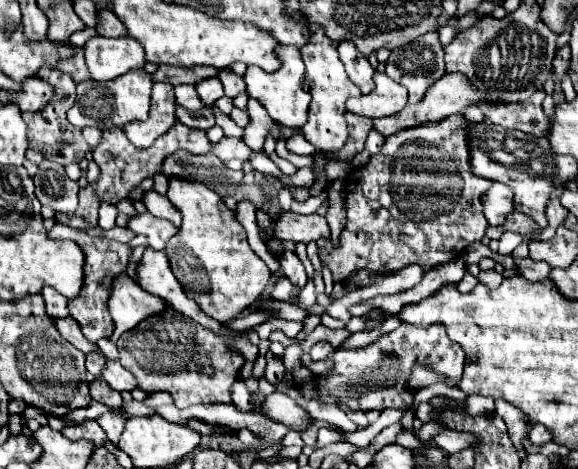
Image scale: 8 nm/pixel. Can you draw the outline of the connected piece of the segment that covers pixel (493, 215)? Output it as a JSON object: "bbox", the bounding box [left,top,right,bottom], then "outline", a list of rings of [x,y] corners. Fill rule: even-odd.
{"bbox":[481,182,513,226],"outline":[[[495,182],[481,196],[481,204],[483,204],[485,218],[487,218],[489,226],[499,226],[499,224],[503,224],[505,216],[509,212],[513,212],[513,208],[511,208],[511,190],[505,184]]]}

